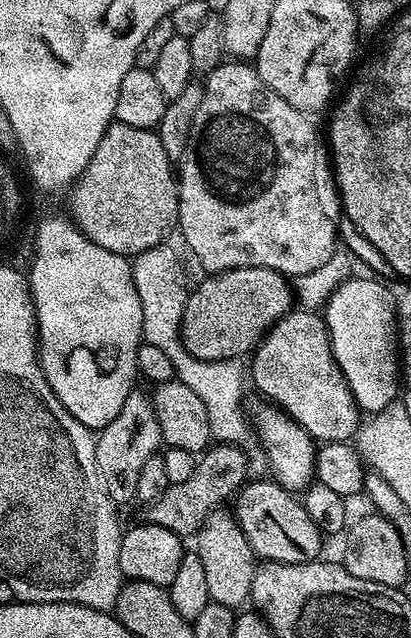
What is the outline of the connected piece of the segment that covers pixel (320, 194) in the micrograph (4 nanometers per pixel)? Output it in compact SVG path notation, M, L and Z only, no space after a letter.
M225 60L218 68L214 68L206 76L203 83L204 95L202 104L194 116L193 127L190 128L189 143L186 144L184 157L178 162L178 181L180 183L180 220L178 234L184 237L186 245L192 249L192 254L208 269L208 272L233 270L243 266L257 266L258 268L274 268L285 276L299 276L306 272L314 272L314 268L322 268L326 260L338 249L336 243L336 214L341 213L342 207L338 201L336 179L330 165L330 150L320 139L316 126L309 115L302 110L295 110L274 88L270 88L258 76L255 65L244 60Z

